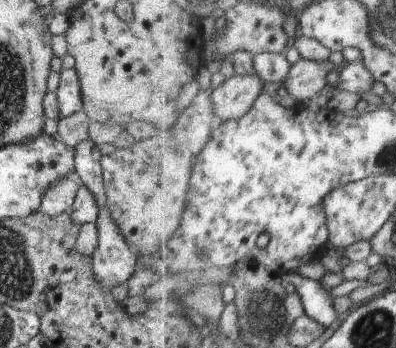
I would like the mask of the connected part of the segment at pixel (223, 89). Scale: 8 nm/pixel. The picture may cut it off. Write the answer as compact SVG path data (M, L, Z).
M258 75L233 76L214 90L215 113L218 121L239 119L255 105L263 93L265 81Z

